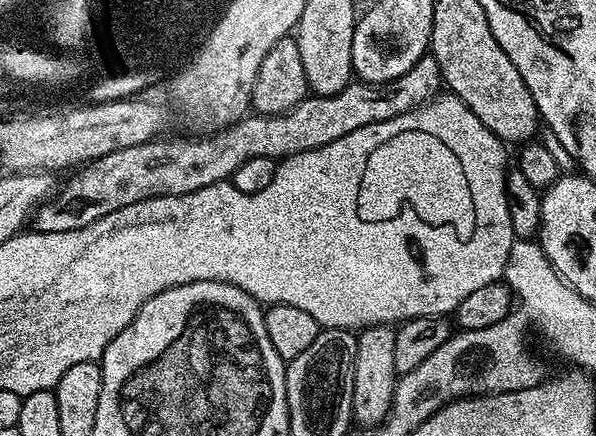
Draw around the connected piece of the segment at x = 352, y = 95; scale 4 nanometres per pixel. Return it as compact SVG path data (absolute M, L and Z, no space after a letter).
M426 55L411 67L411 71L384 85L357 79L330 97L309 95L285 113L246 115L224 129L197 135L201 137L193 137L190 141L154 139L139 147L111 151L111 155L103 155L78 168L74 172L77 174L62 189L60 186L49 200L44 201L31 218L32 228L38 233L75 231L78 227L87 227L87 223L95 223L95 219L103 219L103 215L111 215L111 211L119 211L119 207L131 207L131 203L143 199L194 193L217 181L229 181L247 159L284 159L335 143L335 139L343 139L343 135L351 135L351 131L359 131L359 127L383 123L409 113L419 105L426 105L442 89L437 61L432 55Z

